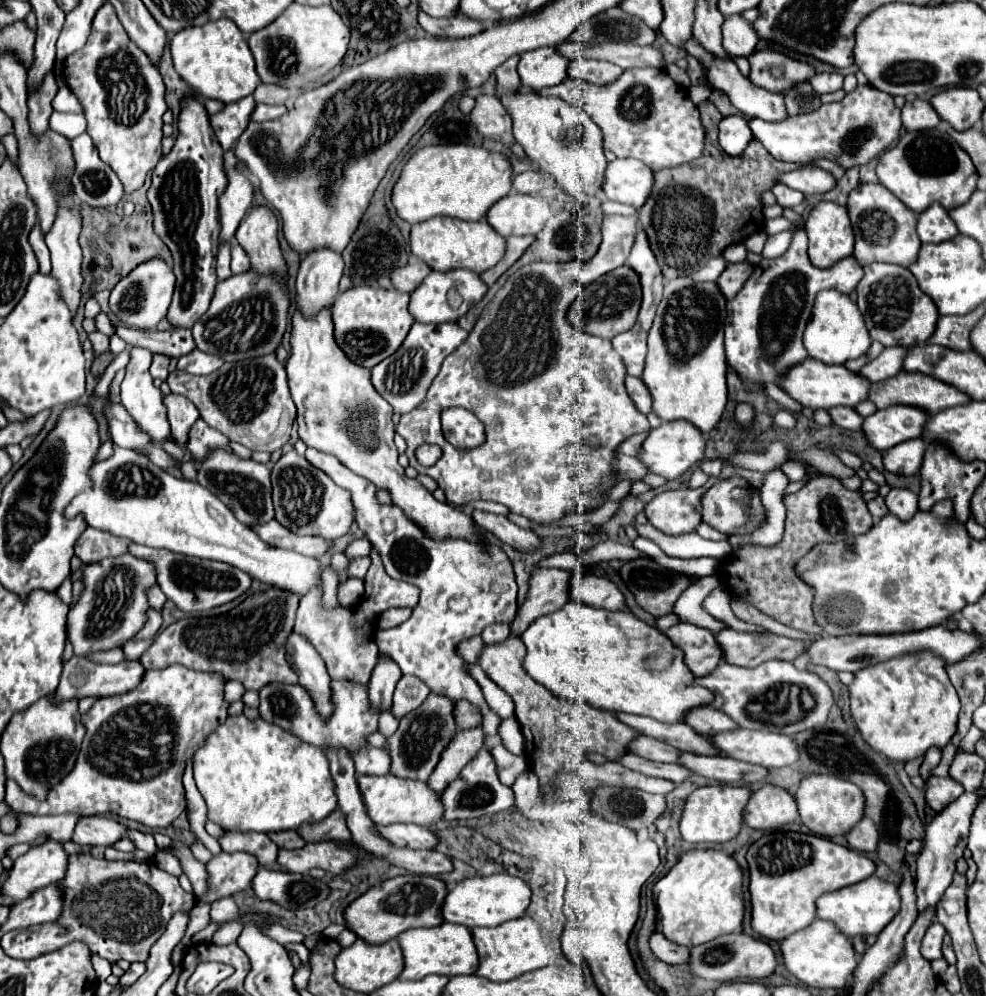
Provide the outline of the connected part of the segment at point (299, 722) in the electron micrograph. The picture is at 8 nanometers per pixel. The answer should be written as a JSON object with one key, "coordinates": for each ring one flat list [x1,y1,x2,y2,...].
{"coordinates":[[330,680,330,688,334,712,328,718,324,718,316,710,316,702,304,686,270,682,260,690,260,718,264,718,266,722,274,722,288,732,294,732,304,742,322,750,344,748,348,754,364,750,368,746,368,736,378,732,378,718,382,714,374,710,370,704,368,684,354,680]]}

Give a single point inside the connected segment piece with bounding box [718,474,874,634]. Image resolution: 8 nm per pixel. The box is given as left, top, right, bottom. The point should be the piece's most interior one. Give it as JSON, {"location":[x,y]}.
{"location":[823,511]}

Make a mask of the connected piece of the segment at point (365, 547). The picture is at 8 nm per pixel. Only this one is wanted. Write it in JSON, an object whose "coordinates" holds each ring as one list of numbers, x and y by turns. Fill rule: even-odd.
{"coordinates":[[364,536,364,538,354,540,354,542,346,548,346,556,348,556,350,560,356,558,356,556,368,556,368,554,370,554,370,548,372,548,372,544,370,544,370,540]]}

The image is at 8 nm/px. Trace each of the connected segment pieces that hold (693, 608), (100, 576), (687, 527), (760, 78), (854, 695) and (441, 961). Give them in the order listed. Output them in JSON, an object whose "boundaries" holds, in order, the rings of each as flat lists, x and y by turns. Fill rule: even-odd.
{"boundaries":[[[717,574,707,576,700,579,698,584,692,584,674,604,674,614,680,616,682,622,692,622,698,626,706,626,710,628,714,634,718,634,720,630,726,630,728,624,720,622,716,618,712,618,710,614,706,614,702,610,702,602,708,594,717,587,721,587,722,582]],[[132,554,118,558,104,558,84,568,84,592,78,604,68,612,68,636,74,644,76,656,86,656,96,650,112,650,130,640,146,622,148,598,146,588,156,582,154,566,138,560]],[[710,478,702,488,696,490,686,488,686,490,660,492,644,508,650,524,672,536,696,532,696,528,702,524,702,494,714,482,716,480]],[[768,44,762,50,754,50,748,56,750,62,750,76,748,80,754,86,760,86,770,92,788,92,802,82,810,82,816,76,816,68,806,62,792,58,780,46]],[[918,654,892,658,890,662,882,662,882,666,872,666,870,670,856,672,856,680,848,688,850,710,858,730,862,732,862,738,892,762,910,762,914,758,926,756,926,752,934,746,944,748,956,732,960,698,948,680,944,662,938,662,938,658,918,658]],[[442,922,436,928,414,928,406,930,398,936,402,954,404,954,404,970,400,972,400,980,422,980,428,974,474,974,478,968,478,954,472,942,472,934,464,924]]]}

